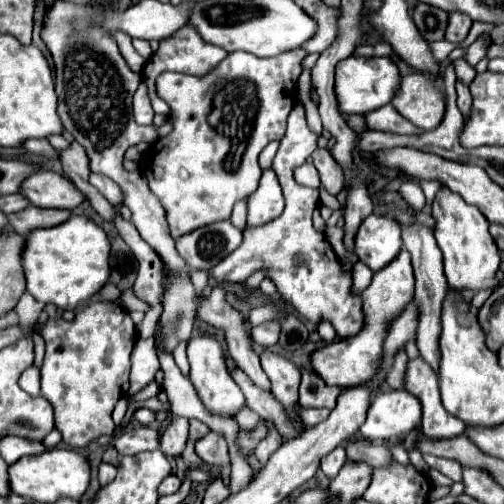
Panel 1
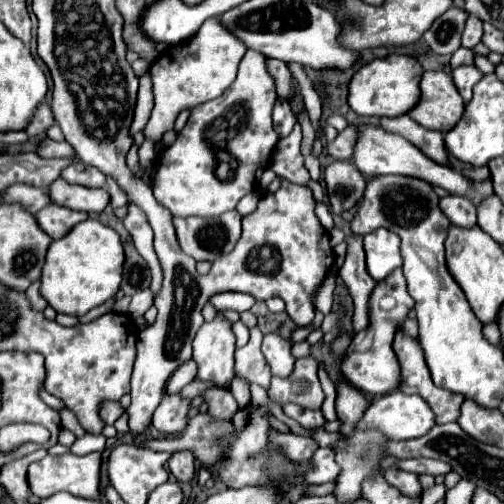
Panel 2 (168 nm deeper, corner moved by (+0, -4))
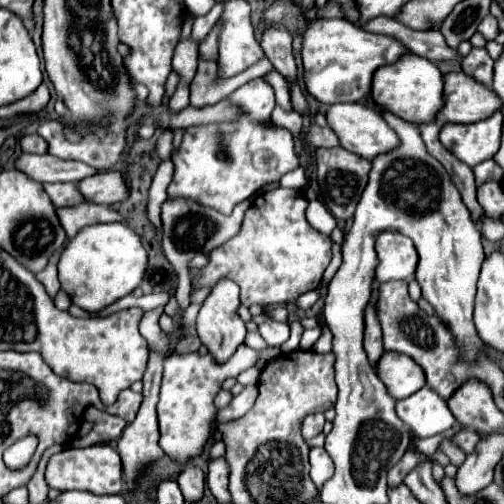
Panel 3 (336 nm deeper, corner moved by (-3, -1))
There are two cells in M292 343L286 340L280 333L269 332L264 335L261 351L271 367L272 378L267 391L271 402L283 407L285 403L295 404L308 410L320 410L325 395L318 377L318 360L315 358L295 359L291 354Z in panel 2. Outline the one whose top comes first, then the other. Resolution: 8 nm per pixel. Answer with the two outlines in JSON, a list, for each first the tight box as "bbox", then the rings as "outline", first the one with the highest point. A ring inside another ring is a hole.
[{"bbox":[261,332,296,377],"outline":[[[269,332],[264,335],[261,351],[271,367],[272,376],[287,377],[293,371],[296,359],[291,354],[292,345],[280,333]]]},{"bbox":[267,358,325,410],"outline":[[[298,358],[295,360],[293,371],[287,377],[272,376],[267,396],[271,402],[283,407],[285,403],[295,404],[308,410],[320,410],[325,395],[318,377],[318,360],[315,358]]]}]

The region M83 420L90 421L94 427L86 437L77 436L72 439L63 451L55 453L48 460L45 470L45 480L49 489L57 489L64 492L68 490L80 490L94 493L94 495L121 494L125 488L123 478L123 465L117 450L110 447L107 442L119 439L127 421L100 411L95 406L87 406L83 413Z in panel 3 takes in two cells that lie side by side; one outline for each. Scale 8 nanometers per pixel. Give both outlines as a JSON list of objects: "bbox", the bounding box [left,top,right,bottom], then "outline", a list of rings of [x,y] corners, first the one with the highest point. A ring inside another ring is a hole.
[{"bbox":[69,406,127,448],"outline":[[[87,406],[83,413],[83,420],[93,423],[92,431],[86,437],[77,436],[72,439],[69,446],[84,448],[93,444],[107,444],[112,439],[119,439],[124,428],[127,427],[127,421],[124,421],[124,419],[100,411],[95,406]]]},{"bbox":[45,444,125,495],"outline":[[[93,444],[84,448],[67,445],[63,451],[55,453],[48,460],[45,480],[49,489],[61,492],[80,490],[94,495],[115,495],[121,494],[125,488],[121,457],[108,444]]]}]

